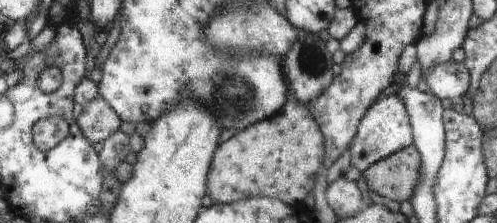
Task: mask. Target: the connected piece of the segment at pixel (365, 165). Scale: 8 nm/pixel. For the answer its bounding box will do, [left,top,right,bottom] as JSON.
[350,94,413,172]

